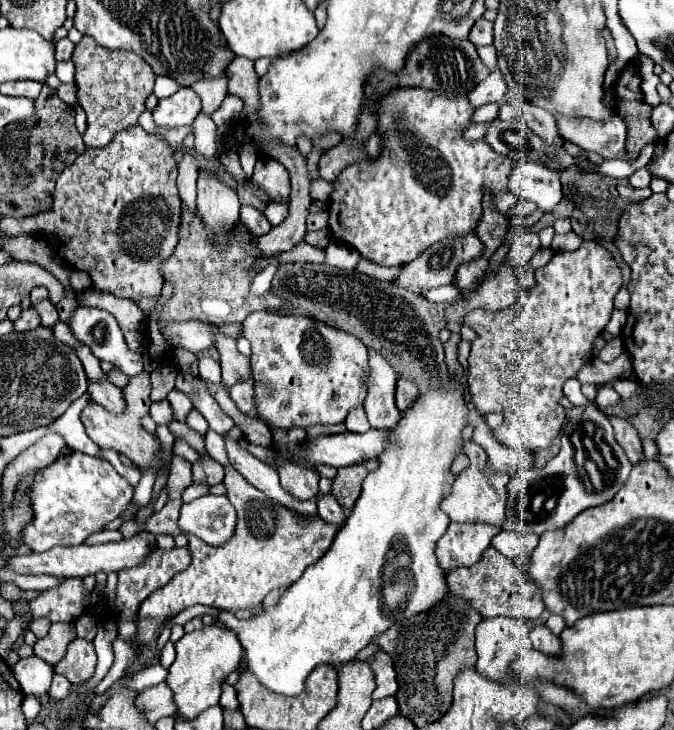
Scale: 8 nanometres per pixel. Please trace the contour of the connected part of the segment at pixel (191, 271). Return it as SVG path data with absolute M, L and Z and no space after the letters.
M184 209L182 225L180 225L180 243L172 257L164 261L162 275L166 281L174 285L174 295L164 309L160 311L160 323L164 321L190 321L198 319L212 325L228 325L228 323L242 323L250 313L260 309L282 309L284 299L272 295L270 291L262 297L250 295L252 277L248 277L248 269L256 261L256 251L250 247L254 237L248 233L244 225L236 225L228 245L228 251L218 253L212 245L210 229L200 221L196 213Z

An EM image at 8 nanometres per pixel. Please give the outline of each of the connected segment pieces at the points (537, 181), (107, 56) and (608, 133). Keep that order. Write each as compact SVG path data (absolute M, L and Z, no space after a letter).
M516 161L508 187L516 197L534 201L544 213L550 213L562 199L560 175L548 167L544 169L544 165L536 165L536 161Z
M82 37L76 45L72 61L76 65L78 105L86 111L88 129L84 133L86 147L102 148L116 133L138 125L138 117L146 111L146 99L152 95L154 73L136 53L124 49L104 49L90 37Z
M614 115L610 121L590 121L590 119L568 119L568 117L556 117L556 123L560 127L560 133L564 139L580 145L582 149L586 151L594 151L598 153L602 159L622 159L622 161L628 161L628 155L626 155L626 125L624 121Z

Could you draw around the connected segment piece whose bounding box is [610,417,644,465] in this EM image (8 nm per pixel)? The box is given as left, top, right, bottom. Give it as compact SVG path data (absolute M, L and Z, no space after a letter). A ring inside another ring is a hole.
M610 417L610 423L614 427L614 435L616 435L616 441L618 445L624 449L628 461L632 465L638 465L640 461L644 461L644 451L642 451L642 441L636 433L636 429L624 421L624 419L618 419L618 417Z

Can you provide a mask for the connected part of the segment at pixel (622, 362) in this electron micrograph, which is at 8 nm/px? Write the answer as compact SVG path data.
M622 353L618 359L614 359L612 363L604 363L600 359L592 359L588 365L584 365L576 379L580 383L590 383L590 385L604 385L604 383L610 383L618 377L622 377L624 373L630 373L634 367L632 367L632 357L628 353Z

